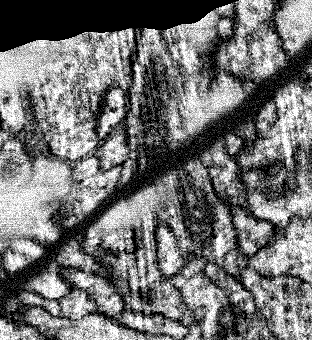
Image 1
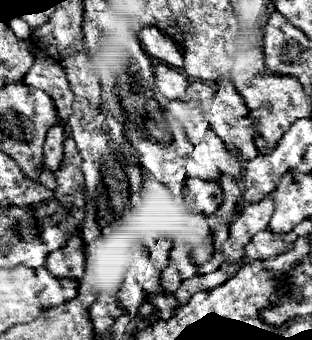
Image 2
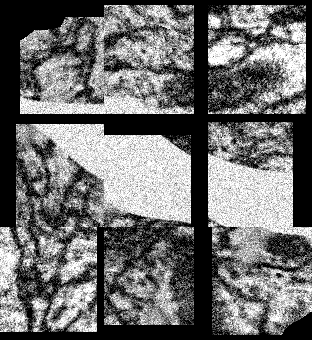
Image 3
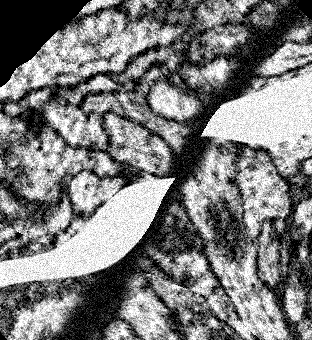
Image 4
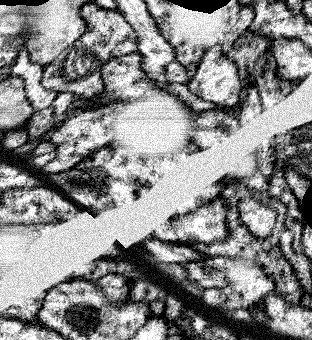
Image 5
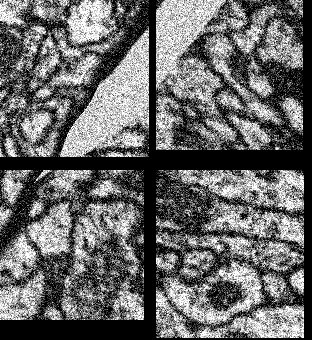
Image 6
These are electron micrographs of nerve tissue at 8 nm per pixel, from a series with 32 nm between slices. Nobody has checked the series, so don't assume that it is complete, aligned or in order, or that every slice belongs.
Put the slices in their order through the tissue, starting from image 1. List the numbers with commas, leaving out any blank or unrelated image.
1, 2, 3, 4, 5, 6

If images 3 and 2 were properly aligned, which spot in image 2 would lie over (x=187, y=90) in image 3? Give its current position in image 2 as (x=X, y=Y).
(x=157, y=126)

